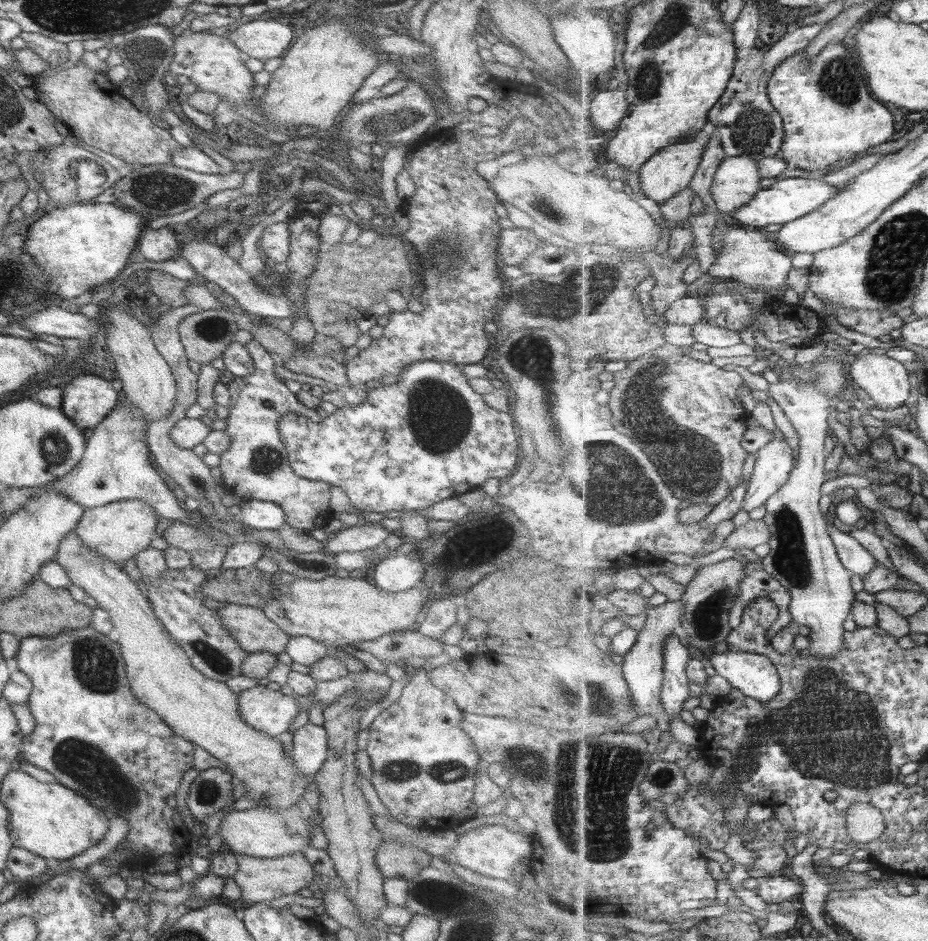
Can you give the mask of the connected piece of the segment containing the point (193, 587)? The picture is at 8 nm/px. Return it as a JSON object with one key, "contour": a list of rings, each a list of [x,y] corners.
{"contour":[[[191,566],[179,570],[165,569],[159,576],[150,580],[145,595],[153,614],[175,644],[187,655],[191,666],[203,676],[225,683],[229,678],[240,675],[241,663],[248,652],[230,637],[216,610],[203,604],[206,598],[200,588],[209,575]]]}

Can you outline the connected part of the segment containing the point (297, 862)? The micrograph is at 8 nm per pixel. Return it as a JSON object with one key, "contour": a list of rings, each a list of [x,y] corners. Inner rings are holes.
{"contour":[[[295,851],[277,858],[253,858],[241,854],[234,854],[238,864],[235,875],[231,878],[240,890],[239,899],[249,904],[268,903],[273,898],[295,894],[305,889],[313,881],[313,866],[301,854]]]}

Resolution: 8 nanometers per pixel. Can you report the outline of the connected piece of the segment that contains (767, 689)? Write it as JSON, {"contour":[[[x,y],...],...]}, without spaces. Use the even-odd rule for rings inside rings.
{"contour":[[[728,648],[723,653],[715,651],[706,657],[717,673],[727,678],[736,690],[750,696],[752,699],[761,702],[770,701],[782,689],[782,676],[779,674],[778,666],[767,655]]]}

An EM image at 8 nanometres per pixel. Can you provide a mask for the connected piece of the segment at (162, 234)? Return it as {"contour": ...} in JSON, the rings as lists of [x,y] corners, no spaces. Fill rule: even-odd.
{"contour":[[[164,226],[156,230],[144,228],[138,238],[137,248],[148,266],[156,267],[159,262],[171,260],[178,247],[173,231]]]}

